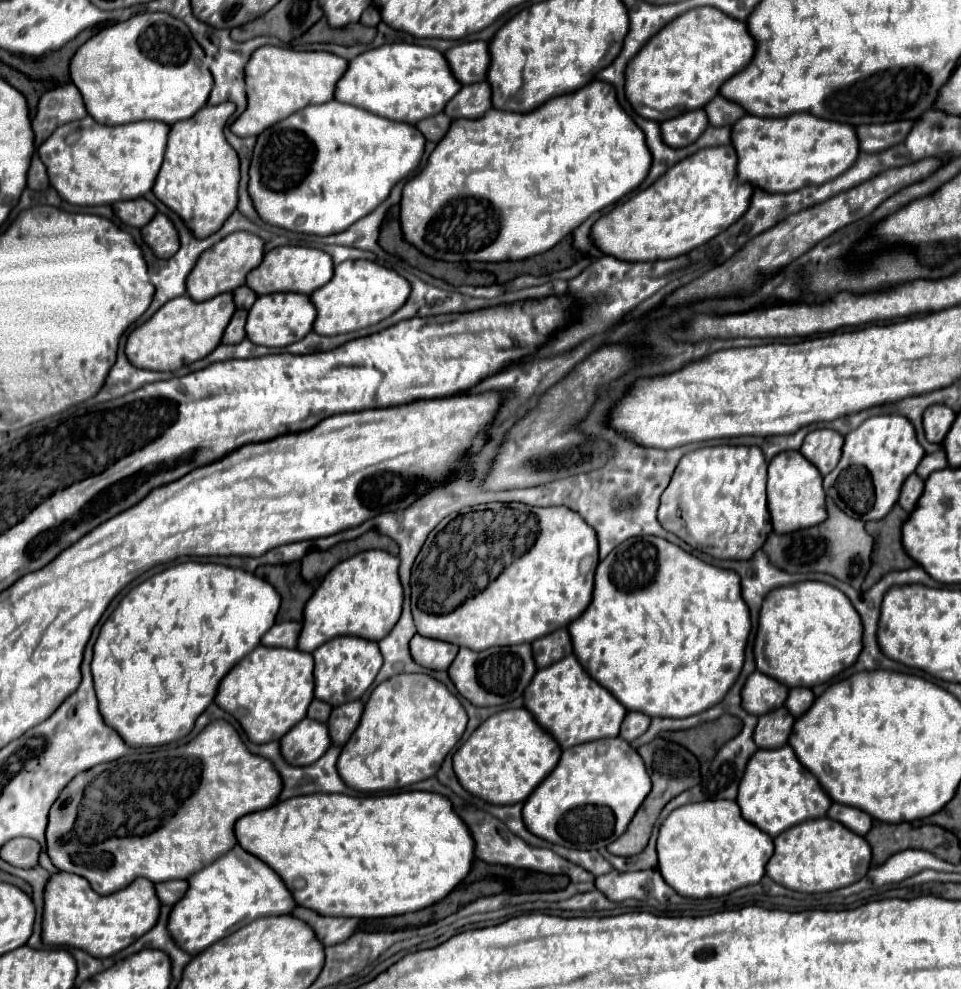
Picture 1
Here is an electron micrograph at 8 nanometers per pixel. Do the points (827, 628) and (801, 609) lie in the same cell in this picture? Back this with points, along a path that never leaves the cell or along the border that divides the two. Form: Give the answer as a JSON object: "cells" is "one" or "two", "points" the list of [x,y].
{"cells":"one","points":[[810,621]]}

